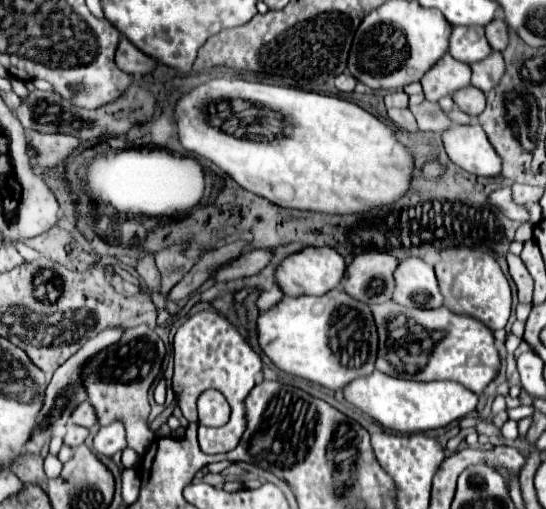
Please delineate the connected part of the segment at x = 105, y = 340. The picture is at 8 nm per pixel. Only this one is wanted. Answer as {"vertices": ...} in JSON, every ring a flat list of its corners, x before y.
{"vertices":[[112,326,112,328,106,328,102,330,98,336,90,338,74,356,70,356,56,372,54,372,54,378,52,382,48,384,48,390,46,390,46,400,44,400,44,406,42,406,42,412,38,414,38,420,36,420,36,426,50,426,50,422,54,418,58,418,58,412,60,412,60,418,62,418,62,410,74,410,78,404,82,404,84,400,88,400,88,394,84,390,84,384,82,384,82,368,84,364,96,356,100,350,108,348,110,344,116,344,124,334,124,328,122,326]]}

